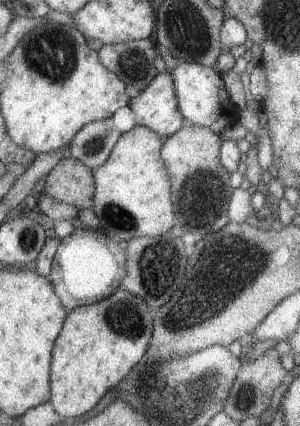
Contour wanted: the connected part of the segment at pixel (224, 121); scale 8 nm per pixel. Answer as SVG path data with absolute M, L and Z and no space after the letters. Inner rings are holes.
M193 62L178 63L171 71L178 110L191 124L209 129L221 137L222 129L236 123L237 109L223 84L222 73Z

